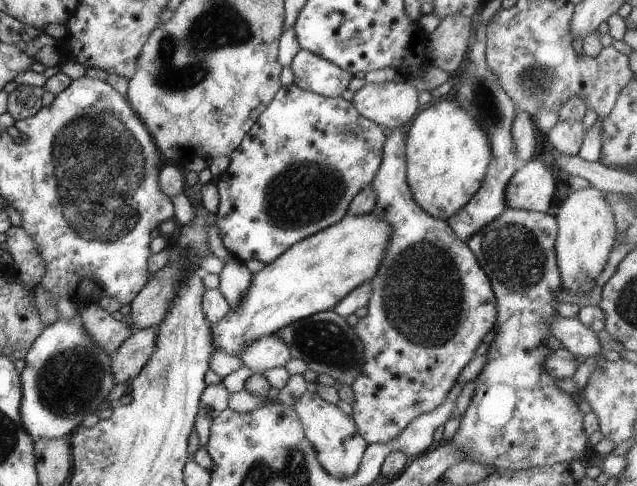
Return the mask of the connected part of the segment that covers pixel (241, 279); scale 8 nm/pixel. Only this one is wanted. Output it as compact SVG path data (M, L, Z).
M236 258L230 259L223 264L222 271L219 276L219 284L217 289L226 299L229 307L233 309L239 303L245 290L249 287L252 275L244 263Z

